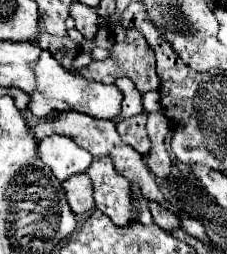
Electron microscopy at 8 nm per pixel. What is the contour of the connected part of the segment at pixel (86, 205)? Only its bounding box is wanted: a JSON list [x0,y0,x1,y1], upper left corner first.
[61,173,95,215]

